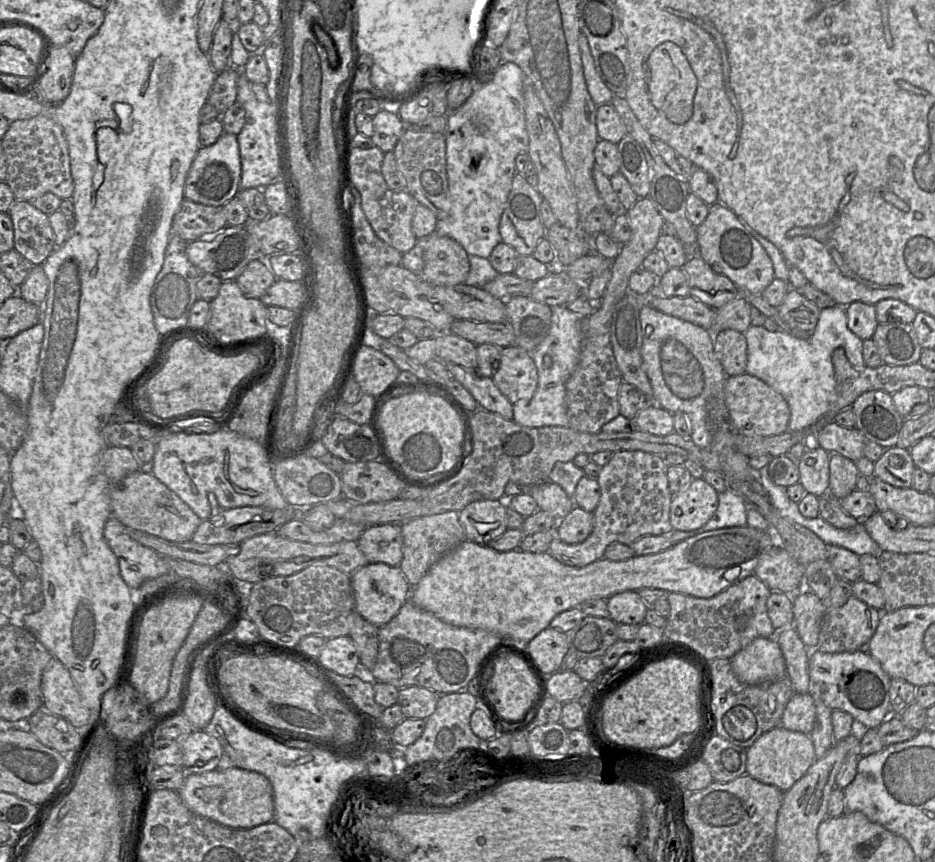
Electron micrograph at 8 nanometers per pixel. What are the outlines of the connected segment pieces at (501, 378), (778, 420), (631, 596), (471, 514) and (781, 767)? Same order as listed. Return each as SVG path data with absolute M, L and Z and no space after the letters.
M516 345L502 348L499 368L492 379L512 404L530 399L538 387L538 371L531 353Z
M744 373L727 378L724 385L728 420L732 429L746 436L773 436L786 432L790 408L785 398L761 379Z
M625 591L609 597L607 607L616 624L641 625L650 606L637 591Z
M505 500L475 501L459 514L466 539L477 544L489 545L508 529Z
M778 726L762 734L747 749L746 774L755 780L787 792L815 762L815 750L810 735Z

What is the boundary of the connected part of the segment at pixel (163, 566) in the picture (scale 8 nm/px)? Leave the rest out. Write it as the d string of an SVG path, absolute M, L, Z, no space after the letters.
M111 516L105 524L104 538L117 556L120 575L131 590L137 590L146 580L154 579L170 572L168 558L133 540L127 534L127 527L114 516Z

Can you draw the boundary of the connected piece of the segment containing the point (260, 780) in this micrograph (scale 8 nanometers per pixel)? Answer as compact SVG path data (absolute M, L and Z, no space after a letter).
M230 768L187 774L177 792L191 811L229 828L250 829L274 819L272 785L267 777L257 772Z

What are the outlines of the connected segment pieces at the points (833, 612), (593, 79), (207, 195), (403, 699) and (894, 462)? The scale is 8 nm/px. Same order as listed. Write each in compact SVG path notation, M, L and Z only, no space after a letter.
M852 595L843 606L826 611L816 649L825 653L859 650L874 635L881 613Z
M582 32L579 35L579 49L585 82L594 104L596 106L609 104L614 94L606 87L597 73L587 38Z
M223 133L215 143L207 147L200 147L198 150L187 174L184 186L184 199L189 199L204 205L222 207L229 200L237 196L239 192L240 176L241 161L237 135Z
M418 686L399 688L398 704L404 718L427 719L431 716L439 701L440 695L436 692Z
M893 446L874 463L874 477L895 487L911 488L915 467L909 449Z

